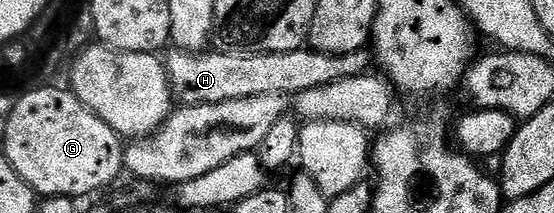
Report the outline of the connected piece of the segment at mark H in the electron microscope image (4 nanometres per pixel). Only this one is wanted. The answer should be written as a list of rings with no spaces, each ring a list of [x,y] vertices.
[[[175,48],[167,51],[168,58],[163,59],[164,71],[168,73],[172,97],[180,106],[222,104],[226,100],[246,100],[250,96],[295,96],[310,88],[322,88],[350,76],[367,74],[370,70],[370,54],[367,49],[349,54],[327,54],[311,48],[273,54],[208,53]]]

